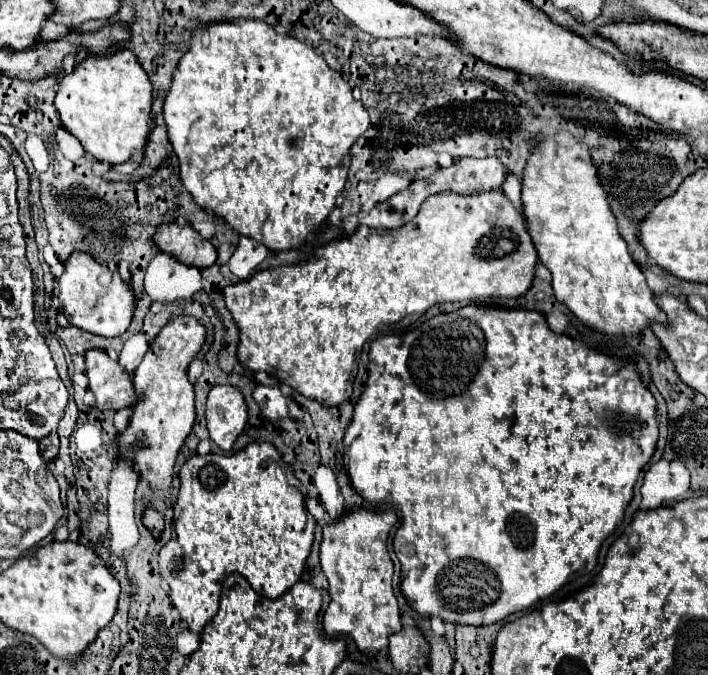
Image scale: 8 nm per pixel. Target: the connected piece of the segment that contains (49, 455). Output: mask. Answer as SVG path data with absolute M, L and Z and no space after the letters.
M53 432L53 434L45 436L43 440L39 440L39 452L47 462L57 458L57 452L59 452L59 436L57 436L57 432Z

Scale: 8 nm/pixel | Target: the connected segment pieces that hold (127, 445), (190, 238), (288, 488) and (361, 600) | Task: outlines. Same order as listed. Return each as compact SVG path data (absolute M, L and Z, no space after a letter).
M173 318L149 346L143 362L135 370L133 384L139 394L133 416L123 434L111 442L117 458L131 460L139 478L153 490L167 490L173 478L173 464L179 448L195 422L193 384L187 380L187 366L205 342L205 328L195 318Z
M161 224L153 236L155 246L179 258L179 262L195 268L207 268L213 266L217 260L215 246L199 236L191 226L177 226L177 224Z
M251 442L247 444L243 450L239 450L237 454L207 454L207 456L193 456L189 458L181 470L179 470L179 480L181 480L181 486L179 486L179 498L177 498L177 504L175 504L175 546L171 546L171 550L167 552L165 560L159 560L159 568L161 568L161 576L163 580L169 584L169 596L171 596L171 602L173 606L179 610L181 618L189 624L189 630L199 634L205 624L217 614L219 610L219 594L221 594L221 582L233 574L233 572L239 572L243 574L253 590L257 594L263 594L265 598L279 598L281 594L285 594L303 574L305 570L305 560L311 552L311 546L313 546L313 530L315 530L315 518L311 514L307 514L307 508L305 508L305 486L301 484L301 480L293 474L293 468L289 464L283 462L281 454L277 452L277 448L269 442Z
M355 508L351 514L343 516L339 522L333 522L323 528L323 542L321 542L321 564L323 572L329 580L329 596L331 602L323 616L323 630L329 636L349 636L355 640L357 648L365 654L377 654L379 650L389 646L389 636L403 628L401 612L397 606L397 598L391 588L393 580L393 560L387 550L387 538L391 528L395 526L397 516L393 510L385 512L371 512L363 508Z

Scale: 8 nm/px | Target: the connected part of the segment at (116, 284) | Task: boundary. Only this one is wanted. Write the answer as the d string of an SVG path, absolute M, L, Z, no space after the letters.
M75 252L65 262L65 272L61 274L59 284L61 284L59 306L71 326L107 338L121 336L129 328L135 310L135 296L131 286L121 280L117 270L111 270L109 266L95 262L85 252Z

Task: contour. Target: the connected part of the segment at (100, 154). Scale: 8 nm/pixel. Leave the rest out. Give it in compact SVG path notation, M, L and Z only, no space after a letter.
M127 48L117 50L113 54L105 56L87 56L73 74L65 74L65 78L59 82L59 90L55 96L55 106L59 112L59 118L63 122L63 128L71 132L85 152L95 156L99 162L107 162L111 166L125 164L131 160L135 150L141 150L147 144L149 138L149 124L153 120L151 114L151 100L153 98L153 86L149 82L147 72L135 58L135 54Z

